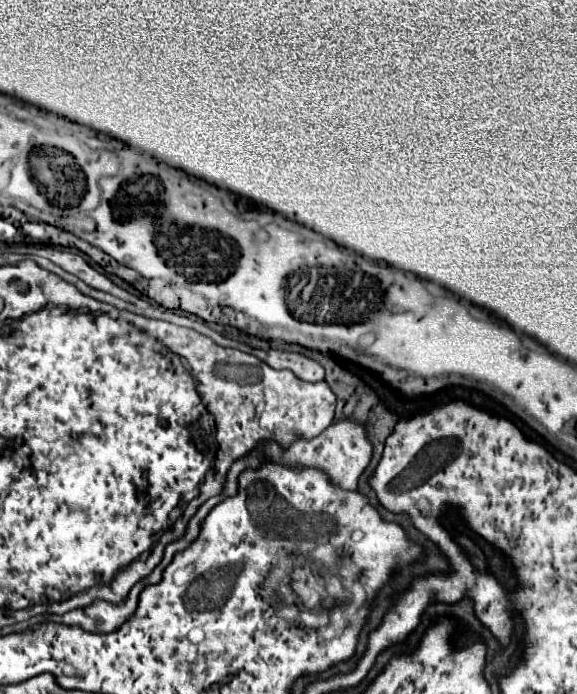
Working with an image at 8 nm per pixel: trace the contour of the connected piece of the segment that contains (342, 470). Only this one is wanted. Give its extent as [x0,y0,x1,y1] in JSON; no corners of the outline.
[280,421,374,489]

